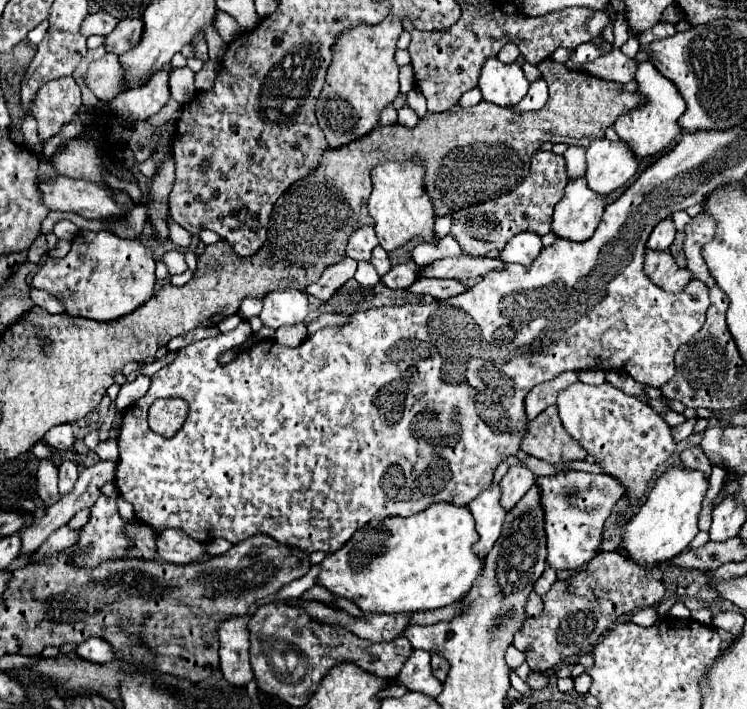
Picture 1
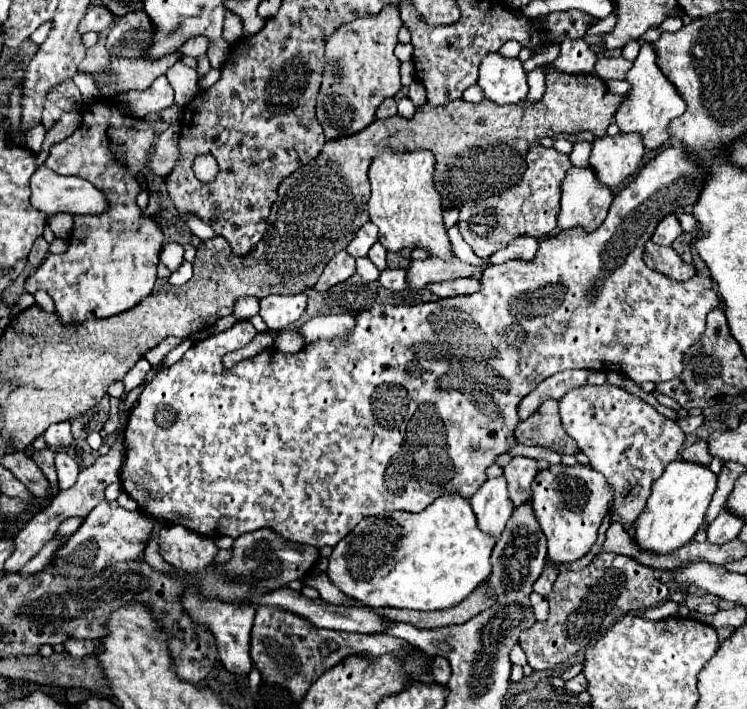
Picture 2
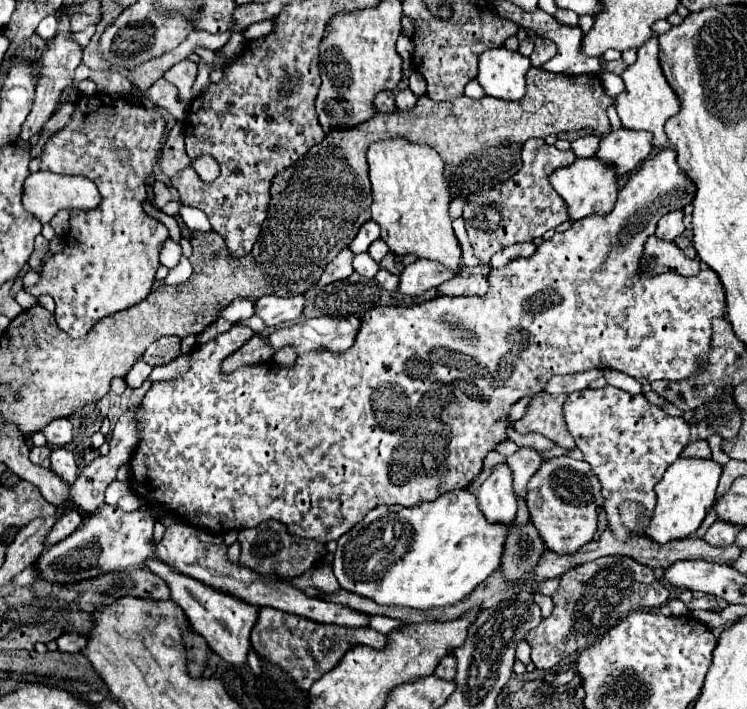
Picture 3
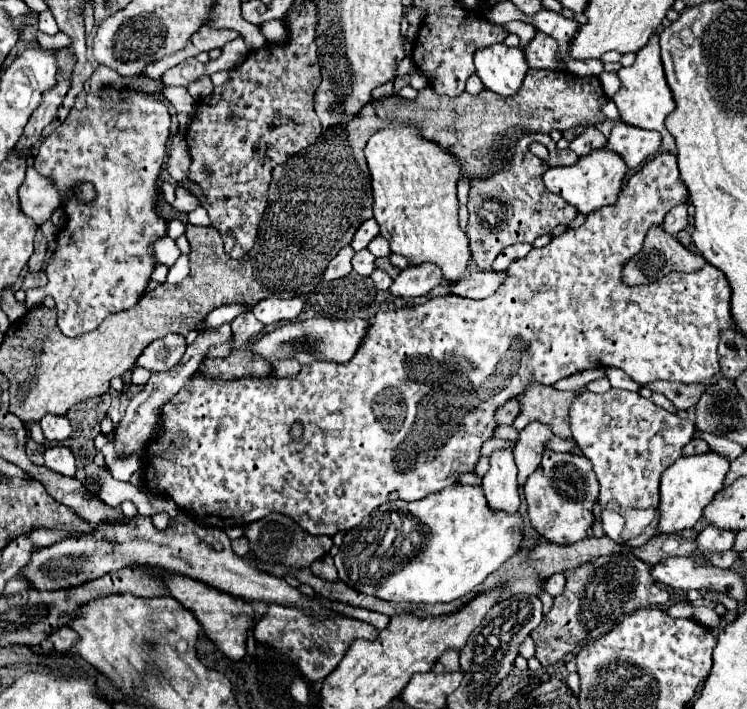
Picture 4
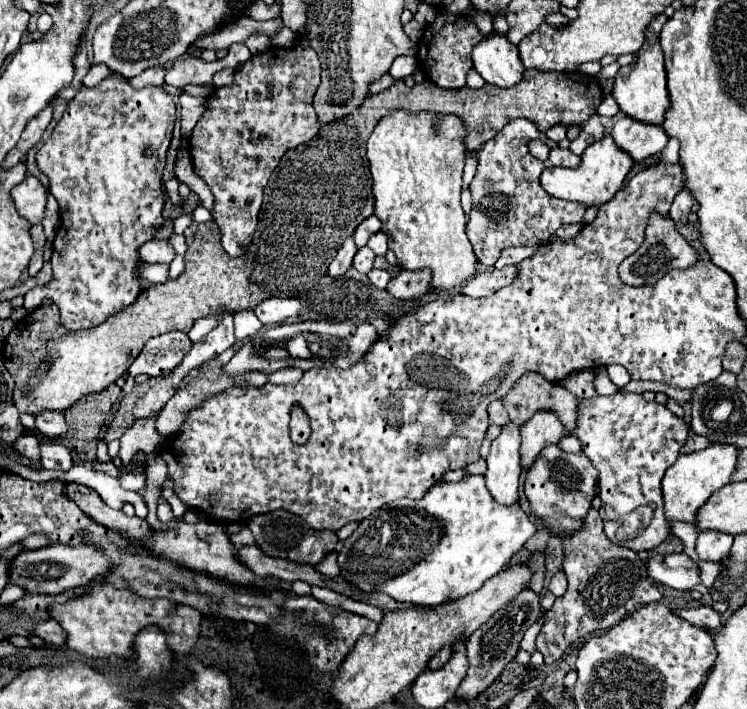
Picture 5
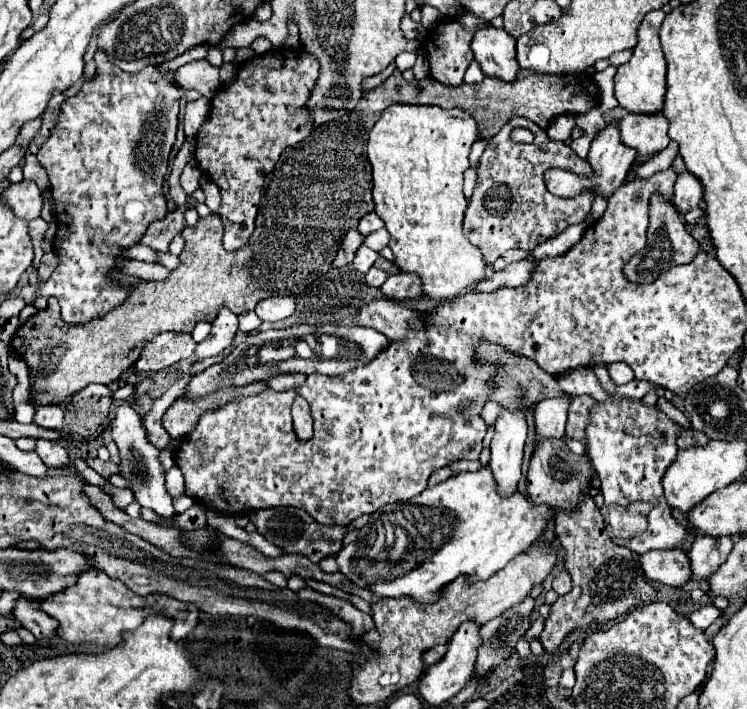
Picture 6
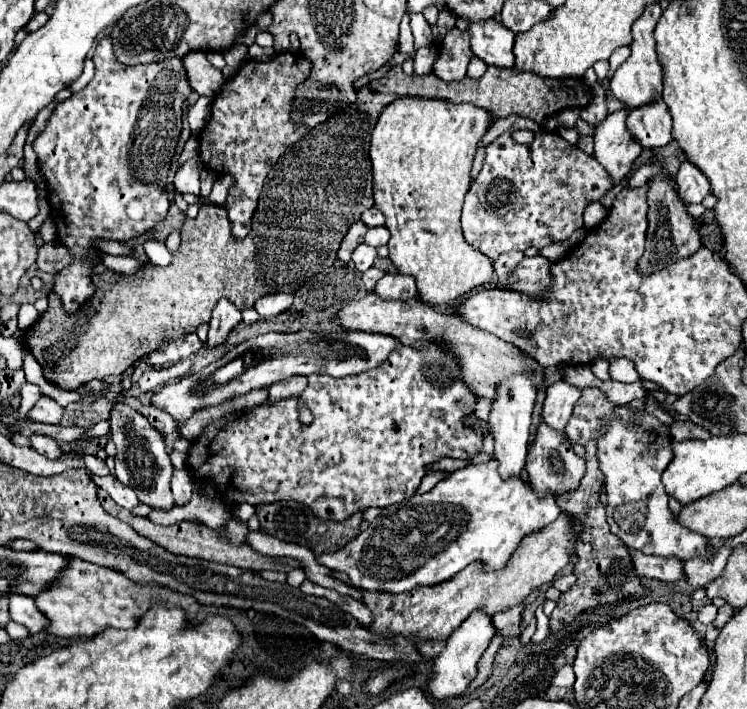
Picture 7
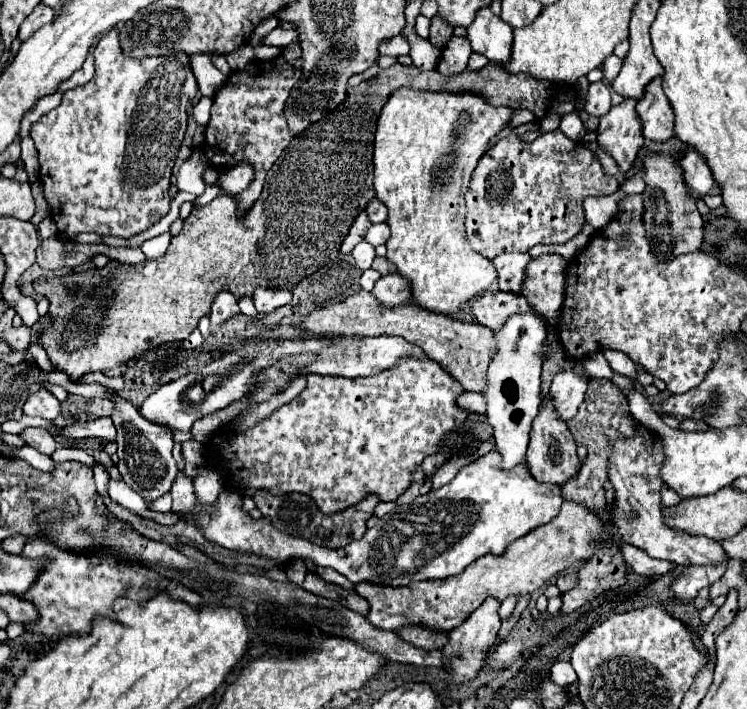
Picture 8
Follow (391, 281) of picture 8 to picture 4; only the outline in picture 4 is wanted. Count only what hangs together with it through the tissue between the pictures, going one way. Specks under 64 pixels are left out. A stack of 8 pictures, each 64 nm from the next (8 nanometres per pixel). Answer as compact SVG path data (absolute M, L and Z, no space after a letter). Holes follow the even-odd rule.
M424 262L424 264L408 266L406 270L402 270L394 278L390 292L394 296L426 296L434 286L442 282L444 282L442 270L432 262Z

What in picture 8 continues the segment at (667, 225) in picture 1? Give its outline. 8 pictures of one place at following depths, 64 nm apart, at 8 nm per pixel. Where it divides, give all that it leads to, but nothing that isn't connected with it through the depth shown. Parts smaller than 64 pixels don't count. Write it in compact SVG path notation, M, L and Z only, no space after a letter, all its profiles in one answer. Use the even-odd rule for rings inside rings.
M688 150L684 154L684 158L680 160L680 166L682 166L684 182L686 182L692 198L698 200L712 190L714 178L710 174L710 168L706 168L706 162L702 162L700 154L694 154L694 150Z

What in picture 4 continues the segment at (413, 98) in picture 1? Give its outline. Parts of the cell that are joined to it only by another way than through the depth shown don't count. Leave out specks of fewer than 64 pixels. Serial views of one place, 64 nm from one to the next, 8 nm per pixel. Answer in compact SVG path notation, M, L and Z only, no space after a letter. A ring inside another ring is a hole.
M414 66L410 72L410 86L414 88L414 90L422 90L422 88L426 88L428 86L428 82L426 82L426 76Z

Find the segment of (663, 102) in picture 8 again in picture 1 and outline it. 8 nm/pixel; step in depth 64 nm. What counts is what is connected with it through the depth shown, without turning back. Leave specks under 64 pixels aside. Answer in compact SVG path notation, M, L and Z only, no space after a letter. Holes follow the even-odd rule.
M592 140L586 150L586 184L592 192L608 196L628 184L638 170L638 160L622 140Z

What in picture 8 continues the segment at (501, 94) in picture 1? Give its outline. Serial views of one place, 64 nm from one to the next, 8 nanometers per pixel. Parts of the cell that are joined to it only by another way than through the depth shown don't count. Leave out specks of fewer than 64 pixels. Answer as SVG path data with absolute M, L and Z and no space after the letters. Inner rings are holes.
M480 10L478 18L468 26L468 40L472 50L484 54L490 62L504 64L512 54L512 30L502 22L500 16L494 16L490 10Z

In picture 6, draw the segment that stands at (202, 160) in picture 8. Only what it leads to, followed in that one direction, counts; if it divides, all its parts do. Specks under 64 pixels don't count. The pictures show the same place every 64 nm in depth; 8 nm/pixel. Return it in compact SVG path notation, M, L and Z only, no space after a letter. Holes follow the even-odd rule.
M192 160L192 162L188 162L186 164L186 168L184 168L184 172L182 172L182 176L180 176L180 185L184 188L184 192L187 195L191 195L194 190L198 190L198 178L202 176L202 172L198 170L198 166L196 166L196 162Z

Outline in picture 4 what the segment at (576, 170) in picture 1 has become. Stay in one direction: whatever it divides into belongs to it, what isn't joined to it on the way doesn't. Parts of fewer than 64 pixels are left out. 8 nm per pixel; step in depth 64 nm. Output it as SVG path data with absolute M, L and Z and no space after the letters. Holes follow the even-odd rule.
M588 126L584 134L580 134L576 140L570 142L570 148L578 154L578 156L586 156L596 148L602 148L606 144L604 134L596 128L596 126Z

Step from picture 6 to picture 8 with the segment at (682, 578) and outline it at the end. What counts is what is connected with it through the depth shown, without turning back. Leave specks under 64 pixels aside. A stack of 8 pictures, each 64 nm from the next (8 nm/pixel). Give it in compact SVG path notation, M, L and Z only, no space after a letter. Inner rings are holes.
M622 544L620 546L624 558L626 558L626 564L632 572L640 574L640 576L664 576L664 574L672 574L676 564L674 562L668 562L668 560L654 560L650 558L644 550L638 550L636 546L626 546Z

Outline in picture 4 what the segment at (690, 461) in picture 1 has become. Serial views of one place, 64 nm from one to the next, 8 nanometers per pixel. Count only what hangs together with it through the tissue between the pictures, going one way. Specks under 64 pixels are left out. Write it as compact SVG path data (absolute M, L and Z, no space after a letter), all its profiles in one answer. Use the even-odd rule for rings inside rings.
M692 438L692 440L684 446L684 452L682 452L682 454L686 454L686 456L688 456L688 454L690 454L690 456L692 456L692 454L706 454L708 450L710 450L710 446L708 446L702 438Z

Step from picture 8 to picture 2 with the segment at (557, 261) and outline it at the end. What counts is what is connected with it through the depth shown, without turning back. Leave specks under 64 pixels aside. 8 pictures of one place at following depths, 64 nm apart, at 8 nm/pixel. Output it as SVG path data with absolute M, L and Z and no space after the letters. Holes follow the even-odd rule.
M458 278L458 280L444 280L444 282L432 282L426 286L434 296L446 298L446 296L464 296L474 294L480 290L480 282L476 278Z

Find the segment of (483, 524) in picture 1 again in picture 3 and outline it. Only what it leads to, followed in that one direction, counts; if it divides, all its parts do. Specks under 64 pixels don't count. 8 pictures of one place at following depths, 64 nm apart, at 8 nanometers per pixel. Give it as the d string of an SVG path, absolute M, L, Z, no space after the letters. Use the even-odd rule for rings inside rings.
M500 464L494 468L488 480L482 482L480 490L476 492L478 508L484 518L492 524L510 524L516 518L516 498L512 490L510 468Z

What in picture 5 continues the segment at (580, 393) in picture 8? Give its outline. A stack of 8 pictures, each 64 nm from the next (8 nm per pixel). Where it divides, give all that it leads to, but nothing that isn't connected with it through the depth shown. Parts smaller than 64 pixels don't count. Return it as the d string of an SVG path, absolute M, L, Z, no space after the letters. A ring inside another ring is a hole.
M548 410L534 414L530 422L520 428L520 462L522 470L530 470L542 448L556 444L562 438L562 424Z

